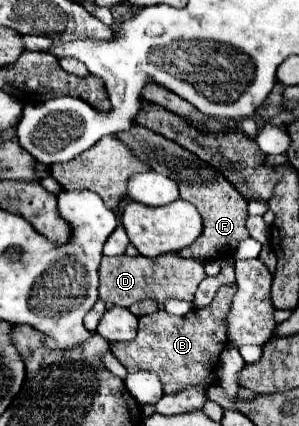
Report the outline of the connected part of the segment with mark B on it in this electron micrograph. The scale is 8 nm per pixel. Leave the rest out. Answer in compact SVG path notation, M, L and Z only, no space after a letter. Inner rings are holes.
M226 285L218 291L212 305L204 309L192 309L182 317L170 315L164 309L144 315L140 317L136 339L130 343L112 343L110 351L130 373L138 369L156 371L166 395L176 395L198 385L204 385L204 389L208 389L208 385L214 379L220 353L228 343L224 317L230 311L234 293L236 285Z

